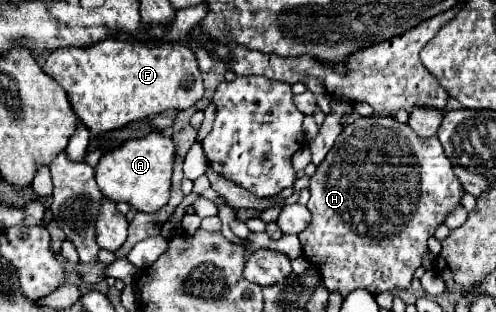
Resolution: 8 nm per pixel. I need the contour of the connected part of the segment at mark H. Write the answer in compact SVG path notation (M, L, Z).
M360 117L348 131L358 145L334 145L326 159L310 177L310 201L306 207L312 213L310 225L298 235L304 247L304 257L322 275L328 291L348 295L354 289L368 289L372 295L392 289L408 289L414 271L420 267L426 251L426 241L444 221L446 213L460 203L462 185L454 175L450 159L444 155L438 137L418 137L408 125L394 117Z

